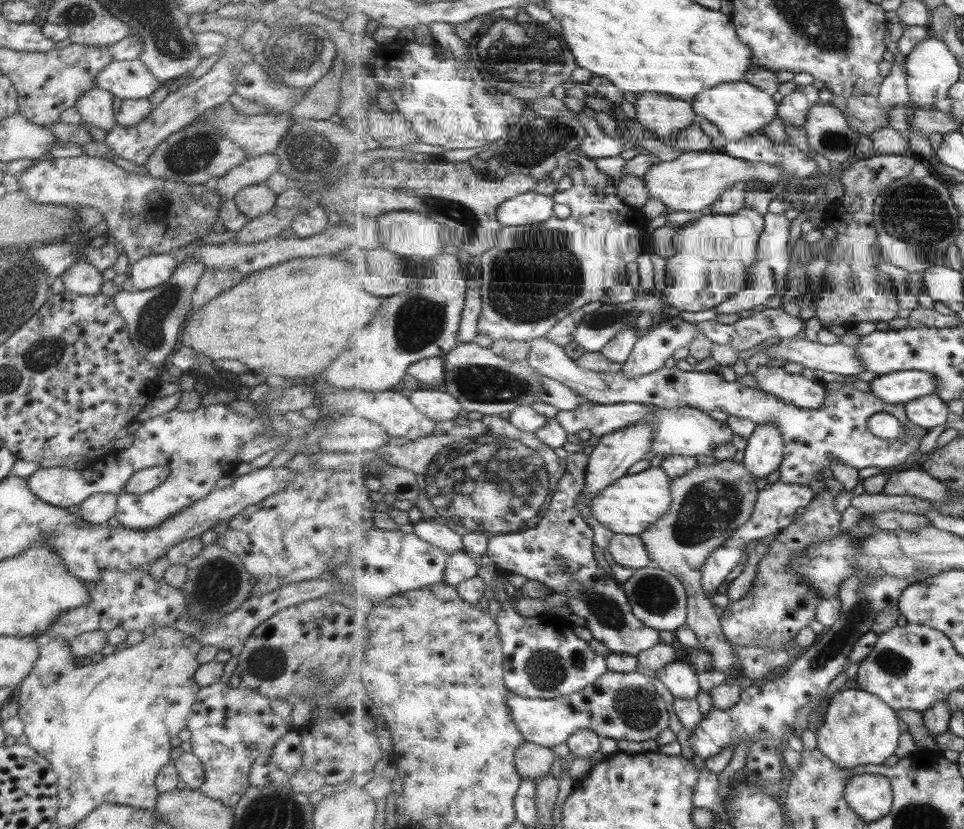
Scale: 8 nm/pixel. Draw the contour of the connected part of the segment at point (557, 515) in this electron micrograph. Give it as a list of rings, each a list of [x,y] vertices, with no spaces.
[[[574,452],[565,459],[568,462],[567,474],[559,480],[545,518],[527,532],[490,536],[487,555],[503,574],[521,574],[529,580],[542,582],[555,593],[567,596],[569,610],[585,619],[585,628],[596,641],[607,647],[609,654],[639,657],[639,654],[660,643],[659,631],[636,618],[624,585],[611,573],[606,574],[595,558],[594,530],[577,511],[577,499],[586,488],[590,456]]]

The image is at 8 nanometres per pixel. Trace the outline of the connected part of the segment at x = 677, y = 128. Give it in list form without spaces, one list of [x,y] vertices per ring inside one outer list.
[[[649,91],[637,93],[635,97],[635,118],[661,140],[669,142],[698,123],[698,114],[686,100]]]

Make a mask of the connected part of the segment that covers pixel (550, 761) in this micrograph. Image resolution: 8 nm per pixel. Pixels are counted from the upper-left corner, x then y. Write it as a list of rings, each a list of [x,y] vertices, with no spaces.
[[[525,741],[525,744],[519,746],[517,750],[516,767],[523,779],[536,780],[556,773],[558,759],[551,748]]]

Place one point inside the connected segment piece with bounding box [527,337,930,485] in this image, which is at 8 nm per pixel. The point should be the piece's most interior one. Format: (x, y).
(839, 430)

